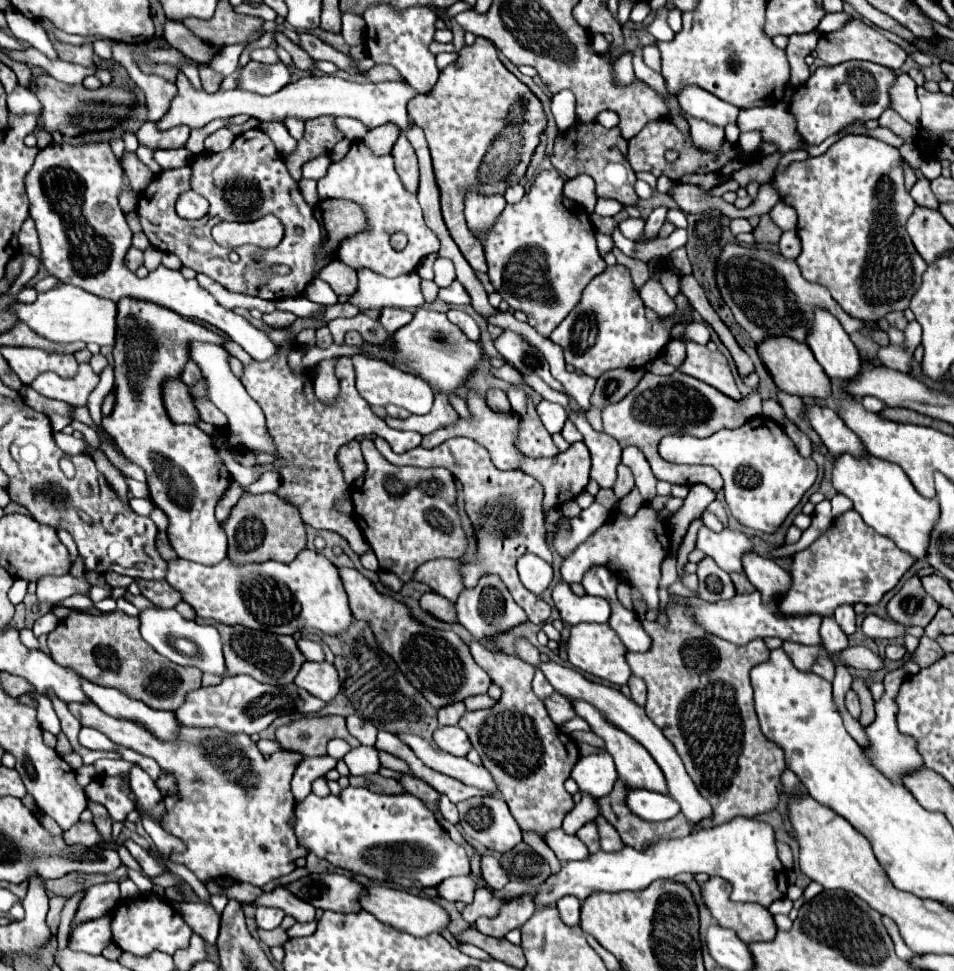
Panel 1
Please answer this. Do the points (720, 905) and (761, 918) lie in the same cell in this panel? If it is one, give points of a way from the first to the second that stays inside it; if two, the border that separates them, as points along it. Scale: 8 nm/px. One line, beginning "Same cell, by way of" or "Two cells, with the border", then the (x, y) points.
Same cell, by way of (759, 916)

